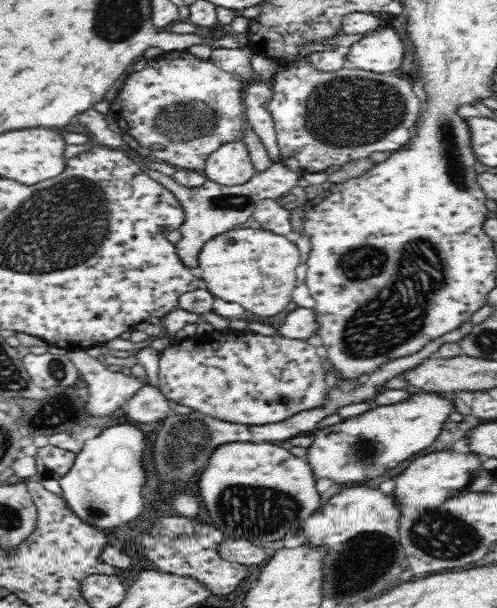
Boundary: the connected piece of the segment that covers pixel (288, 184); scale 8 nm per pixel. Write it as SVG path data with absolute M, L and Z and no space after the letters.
M281 161L273 162L268 169L264 171L256 171L250 181L242 185L224 186L216 184L210 180L206 180L202 185L196 187L186 187L172 179L172 176L162 174L161 172L147 169L145 172L154 181L160 182L164 188L174 194L176 200L182 206L184 211L184 221L178 225L181 239L174 243L176 253L180 258L180 262L188 267L198 267L198 253L206 241L210 241L212 237L230 231L234 227L243 227L251 223L252 214L258 201L271 198L277 200L290 193L291 189L298 187L298 182L302 178L302 174L292 171L286 167Z

